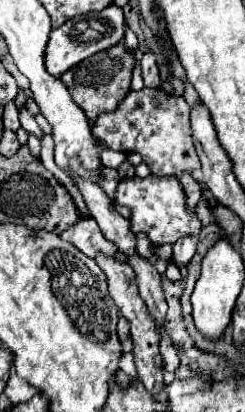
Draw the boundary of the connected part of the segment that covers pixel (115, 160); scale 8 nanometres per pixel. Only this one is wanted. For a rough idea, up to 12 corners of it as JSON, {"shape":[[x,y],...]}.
{"shape":[[100,149],[100,159],[104,167],[116,169],[126,161],[124,153]]}

